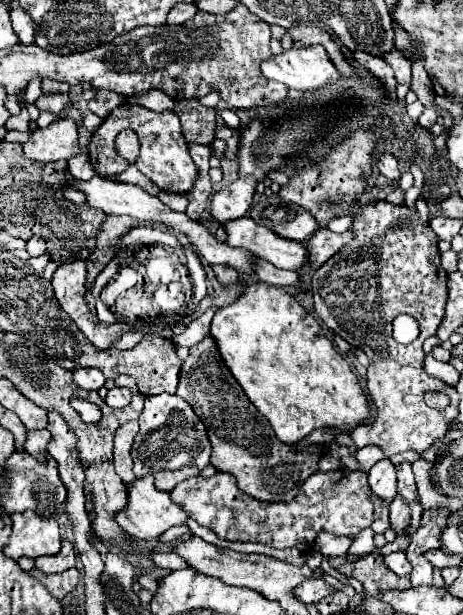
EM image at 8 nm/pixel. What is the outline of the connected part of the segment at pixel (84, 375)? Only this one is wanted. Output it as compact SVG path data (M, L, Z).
M87 367L87 369L77 369L75 373L73 373L73 379L75 379L75 383L79 385L79 387L83 387L83 389L87 389L87 391L97 391L97 389L101 389L103 385L105 385L105 377L103 377L103 373L99 371L99 369L93 369L93 367Z

